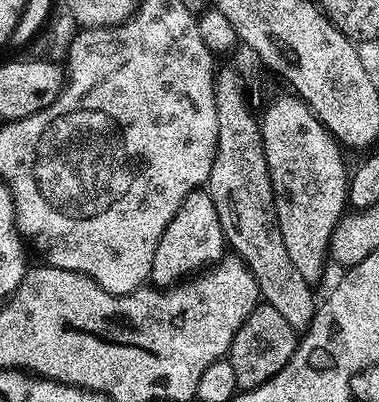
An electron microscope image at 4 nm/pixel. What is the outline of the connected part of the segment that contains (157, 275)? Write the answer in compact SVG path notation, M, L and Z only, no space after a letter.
M202 188L193 190L184 204L180 204L180 212L172 216L168 228L164 228L160 244L156 244L150 282L158 288L179 285L183 280L221 262L227 250L226 237L220 228L220 216L216 216L216 204L212 204L212 196Z

